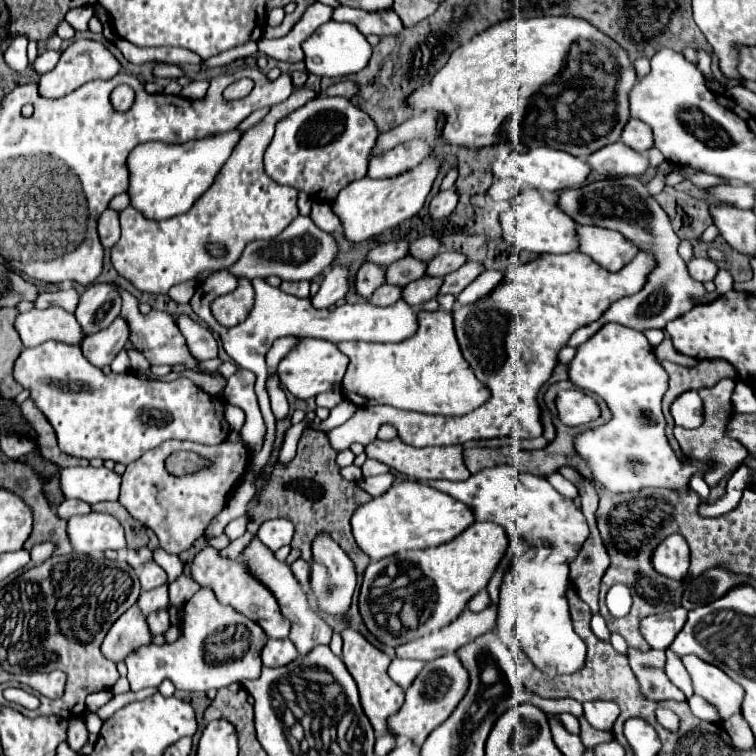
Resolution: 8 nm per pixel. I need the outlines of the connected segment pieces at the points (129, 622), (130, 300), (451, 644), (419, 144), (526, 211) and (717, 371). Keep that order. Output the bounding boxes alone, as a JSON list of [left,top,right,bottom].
[[101,605,151,661],[121,289,197,371],[397,607,495,661],[367,139,431,179],[499,187,577,253],[661,359,737,455]]

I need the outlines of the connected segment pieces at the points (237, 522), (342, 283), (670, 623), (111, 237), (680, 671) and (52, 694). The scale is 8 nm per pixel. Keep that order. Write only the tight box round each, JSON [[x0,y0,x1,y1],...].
[[225,515,247,539],[311,267,349,309],[641,607,687,649],[97,209,121,249],[665,653,693,697],[31,670,65,699]]

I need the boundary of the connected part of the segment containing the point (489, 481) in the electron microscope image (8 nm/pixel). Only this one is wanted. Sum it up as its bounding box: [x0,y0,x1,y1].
[421,465,589,563]

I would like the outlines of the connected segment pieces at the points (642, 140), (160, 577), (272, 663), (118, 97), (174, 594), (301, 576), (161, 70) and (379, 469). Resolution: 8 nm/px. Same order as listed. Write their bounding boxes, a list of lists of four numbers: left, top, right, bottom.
[[621,119,653,153],[139,561,167,591],[261,639,297,667],[111,85,133,111],[169,575,199,607],[291,559,309,587],[155,65,187,79],[361,459,389,477]]

